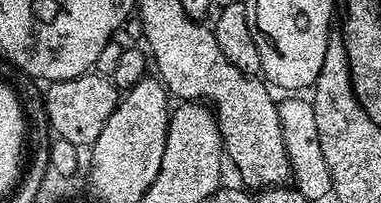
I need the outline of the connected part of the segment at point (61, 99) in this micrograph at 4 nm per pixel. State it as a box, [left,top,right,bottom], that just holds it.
[45,73,121,149]

